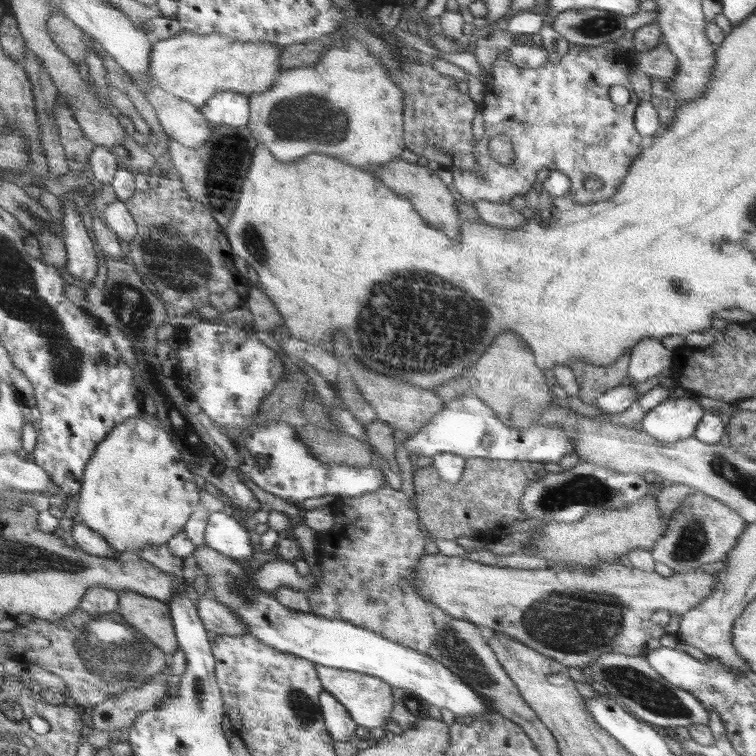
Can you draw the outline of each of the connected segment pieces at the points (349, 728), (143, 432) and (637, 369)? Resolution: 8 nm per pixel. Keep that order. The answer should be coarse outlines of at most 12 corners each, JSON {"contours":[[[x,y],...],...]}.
{"contours":[[[326,689],[319,702],[331,738],[350,742],[359,726]],[[158,416],[88,463],[83,524],[135,557],[169,545],[200,487]],[[646,338],[631,350],[631,386],[673,364],[673,351]]]}

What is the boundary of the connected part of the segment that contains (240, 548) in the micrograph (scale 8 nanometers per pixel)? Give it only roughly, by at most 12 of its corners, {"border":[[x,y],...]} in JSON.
{"border":[[229,512],[210,514],[206,545],[242,563],[248,532]]}

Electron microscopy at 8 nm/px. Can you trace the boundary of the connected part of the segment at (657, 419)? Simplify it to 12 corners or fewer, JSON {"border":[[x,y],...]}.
{"border":[[666,398],[642,418],[642,431],[675,443],[694,436],[704,408]]}

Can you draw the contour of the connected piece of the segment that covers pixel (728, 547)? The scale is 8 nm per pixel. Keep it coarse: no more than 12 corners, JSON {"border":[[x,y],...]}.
{"border":[[691,490],[652,558],[679,573],[724,561],[746,525]]}

